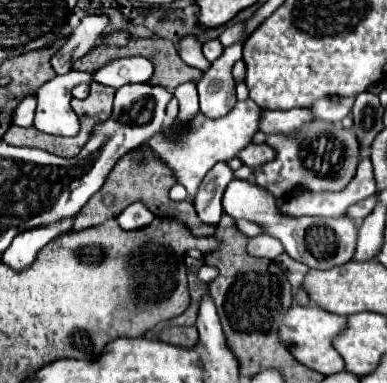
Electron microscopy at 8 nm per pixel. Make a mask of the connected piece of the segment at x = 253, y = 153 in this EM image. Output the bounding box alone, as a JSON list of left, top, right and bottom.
[237,144,275,168]

